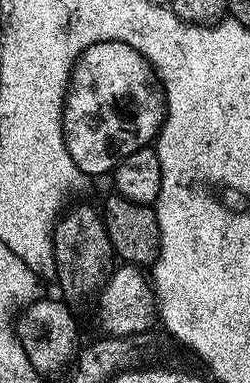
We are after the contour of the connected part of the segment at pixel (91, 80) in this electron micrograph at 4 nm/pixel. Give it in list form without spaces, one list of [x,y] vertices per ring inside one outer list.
[[[93,42],[96,42],[93,46],[85,45],[80,57],[75,59],[64,100],[64,143],[78,168],[89,176],[115,171],[116,165],[130,156],[130,152],[149,145],[159,135],[166,117],[166,95],[152,63],[126,42]]]

